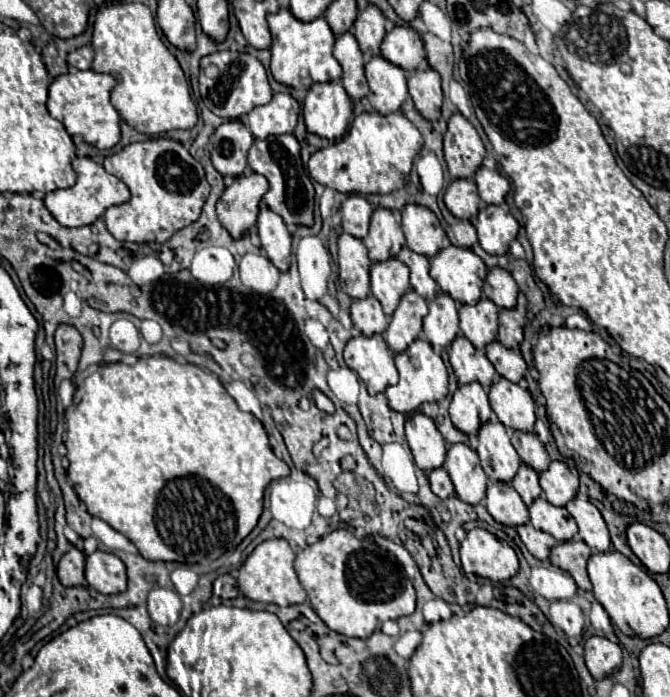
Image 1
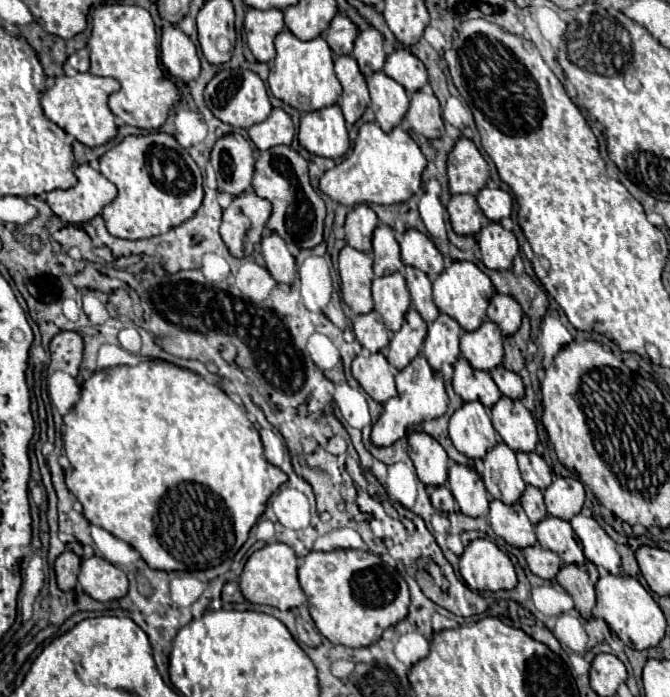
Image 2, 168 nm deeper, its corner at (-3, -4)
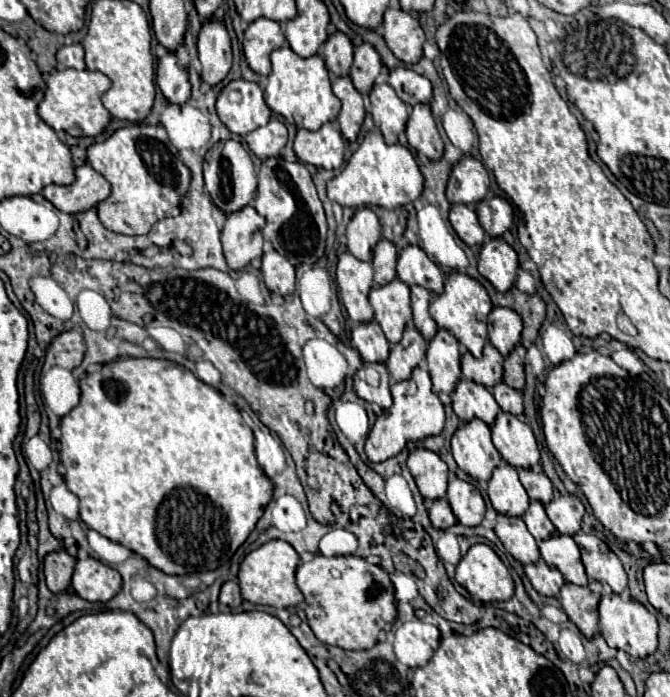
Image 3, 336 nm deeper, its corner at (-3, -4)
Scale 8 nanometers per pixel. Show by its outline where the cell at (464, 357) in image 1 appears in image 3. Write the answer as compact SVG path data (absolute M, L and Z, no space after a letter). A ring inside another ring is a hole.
M460 378L456 390L452 392L452 408L460 420L480 418L488 426L492 426L496 414L500 412L500 406L494 400L490 388L466 378Z

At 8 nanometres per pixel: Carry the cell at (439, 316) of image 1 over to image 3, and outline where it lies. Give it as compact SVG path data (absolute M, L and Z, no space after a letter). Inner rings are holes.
M440 328L438 334L428 342L426 362L434 384L434 392L452 392L460 372L460 342L454 334Z

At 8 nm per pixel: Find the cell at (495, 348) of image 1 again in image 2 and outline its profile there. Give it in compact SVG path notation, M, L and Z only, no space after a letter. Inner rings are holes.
M498 366L490 372L490 376L496 382L502 396L508 396L512 400L522 400L524 384L522 384L522 378L516 372L510 372L504 366Z

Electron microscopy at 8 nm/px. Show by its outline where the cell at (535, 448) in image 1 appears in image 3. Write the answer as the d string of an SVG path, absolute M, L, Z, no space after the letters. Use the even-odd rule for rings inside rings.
M520 468L518 474L520 474L522 486L526 488L526 492L528 492L528 496L532 500L538 500L542 504L546 504L546 502L552 500L554 488L552 488L550 478L544 472L536 472L532 468L528 468L528 470L526 468Z

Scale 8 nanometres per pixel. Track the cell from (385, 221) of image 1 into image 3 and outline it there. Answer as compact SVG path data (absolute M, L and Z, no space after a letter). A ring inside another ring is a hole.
M382 238L374 248L374 260L372 260L376 284L382 286L384 282L390 282L392 278L396 278L396 258L398 258L396 246L390 240Z

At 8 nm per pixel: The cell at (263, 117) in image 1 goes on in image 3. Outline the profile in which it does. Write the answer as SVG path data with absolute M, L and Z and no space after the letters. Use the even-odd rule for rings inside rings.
M272 118L266 126L246 134L246 142L258 158L266 160L270 156L280 156L282 148L288 142L288 130L278 118Z

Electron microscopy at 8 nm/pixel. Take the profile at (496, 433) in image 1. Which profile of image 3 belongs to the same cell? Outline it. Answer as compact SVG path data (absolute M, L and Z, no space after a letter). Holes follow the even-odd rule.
M500 464L494 468L488 480L488 498L496 512L508 516L522 516L528 508L528 494L518 480L518 472L510 464Z

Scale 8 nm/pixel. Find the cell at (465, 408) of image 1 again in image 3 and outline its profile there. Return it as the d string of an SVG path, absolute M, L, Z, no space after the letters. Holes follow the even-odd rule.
M480 418L462 422L452 436L456 464L476 480L488 480L492 470L502 464L502 456L490 438L490 426Z

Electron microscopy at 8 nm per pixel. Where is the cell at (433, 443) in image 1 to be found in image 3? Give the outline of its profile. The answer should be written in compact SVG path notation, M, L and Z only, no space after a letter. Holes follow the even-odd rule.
M414 448L408 456L408 468L424 498L436 500L446 494L448 466L436 452L426 448Z

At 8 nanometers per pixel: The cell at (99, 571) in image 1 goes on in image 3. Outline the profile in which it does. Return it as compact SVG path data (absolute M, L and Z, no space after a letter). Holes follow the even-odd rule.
M96 558L78 560L72 576L72 588L90 602L108 602L122 590L122 576Z

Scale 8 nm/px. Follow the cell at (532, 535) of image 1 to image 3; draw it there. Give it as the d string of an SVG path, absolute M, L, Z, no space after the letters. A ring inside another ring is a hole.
M538 560L534 564L526 564L524 566L526 576L530 578L532 586L544 594L544 596L558 596L560 586L564 584L564 576L558 568L548 566L544 560Z

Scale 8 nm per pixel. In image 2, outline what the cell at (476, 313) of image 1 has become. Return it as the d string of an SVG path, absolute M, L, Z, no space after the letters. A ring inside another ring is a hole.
M486 320L478 330L464 332L460 340L460 352L474 370L490 372L492 366L500 366L504 350L498 326Z

